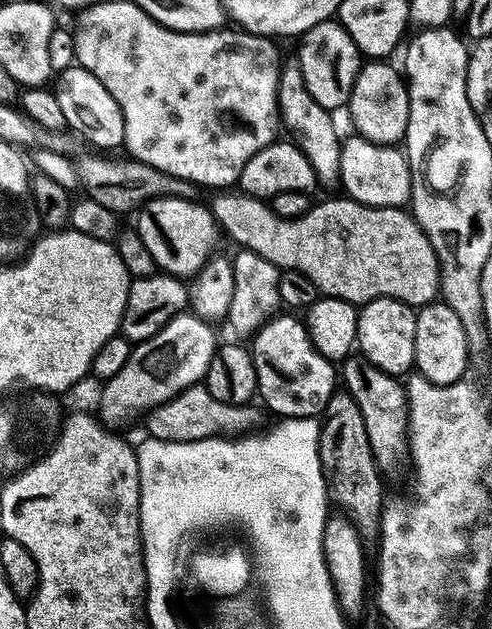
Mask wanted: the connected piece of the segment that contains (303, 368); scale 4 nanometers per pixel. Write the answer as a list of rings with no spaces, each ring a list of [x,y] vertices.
[[[282,314],[268,320],[252,336],[258,395],[266,402],[267,409],[275,411],[282,419],[313,419],[325,412],[334,395],[336,367],[312,345],[301,318],[293,319],[290,316],[293,314]]]

